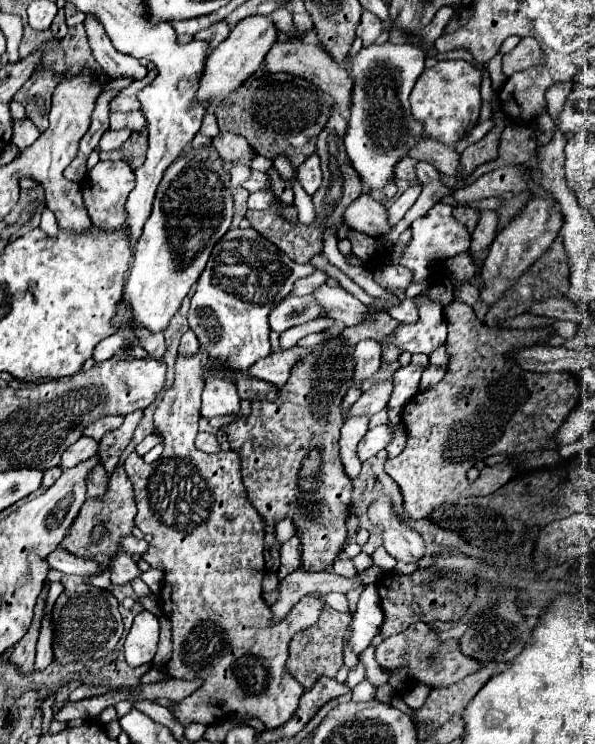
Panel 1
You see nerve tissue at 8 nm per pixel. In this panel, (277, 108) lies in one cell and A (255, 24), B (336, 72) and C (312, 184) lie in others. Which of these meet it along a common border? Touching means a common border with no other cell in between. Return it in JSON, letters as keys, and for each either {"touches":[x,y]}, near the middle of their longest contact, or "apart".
{"A":{"touches":[231,93]},"B":{"touches":[308,81]},"C":{"touches":[305,159]}}

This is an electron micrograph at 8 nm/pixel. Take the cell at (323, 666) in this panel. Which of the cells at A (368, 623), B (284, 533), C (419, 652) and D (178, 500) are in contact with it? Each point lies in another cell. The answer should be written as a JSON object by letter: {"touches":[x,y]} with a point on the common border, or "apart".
{"A":{"touches":[349,623]},"B":"apart","C":"apart","D":{"touches":[287,655]}}

